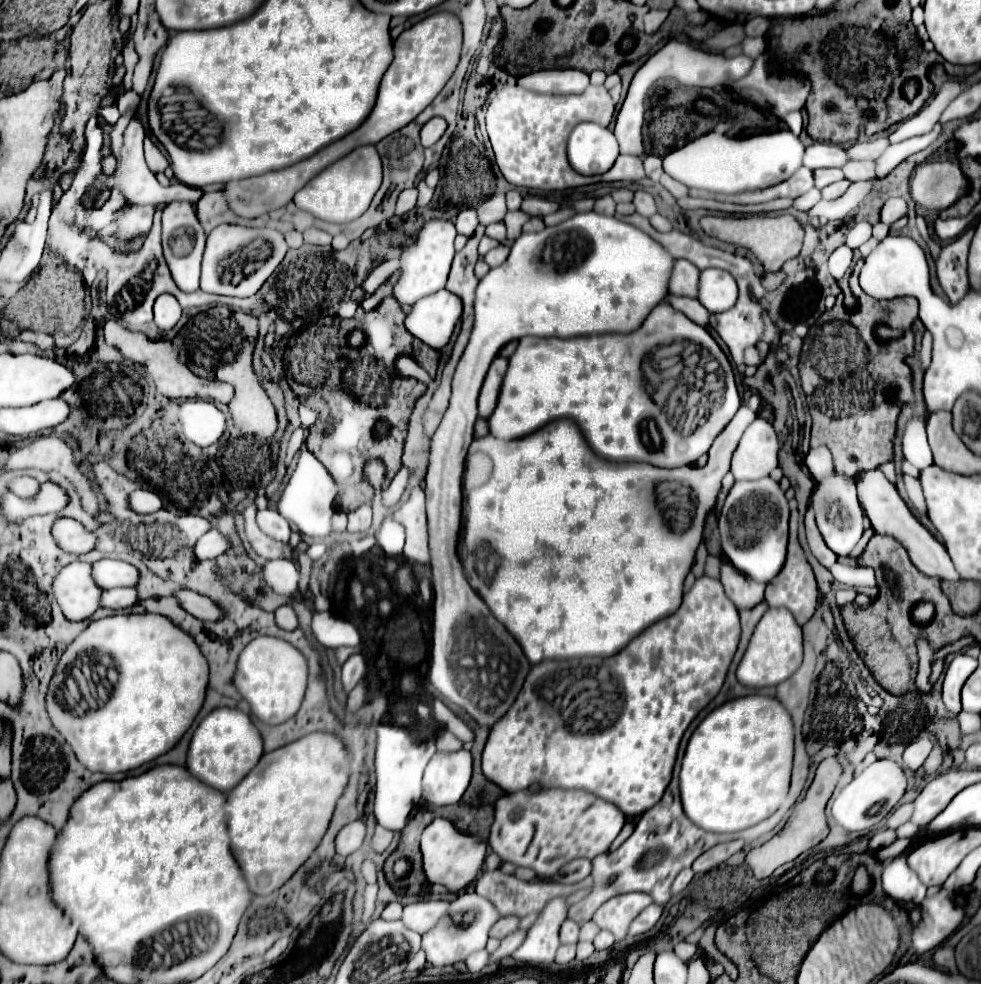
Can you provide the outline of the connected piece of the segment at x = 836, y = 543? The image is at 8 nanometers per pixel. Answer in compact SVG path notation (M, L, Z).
M834 470L830 476L826 476L814 484L810 504L814 508L816 524L818 524L818 530L824 538L826 546L838 556L848 556L864 532L864 526L862 526L864 514L862 514L858 494L856 494L856 478L850 474L844 474L840 470Z

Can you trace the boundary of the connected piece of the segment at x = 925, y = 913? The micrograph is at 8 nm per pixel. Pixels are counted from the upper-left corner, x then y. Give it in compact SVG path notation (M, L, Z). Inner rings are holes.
M934 894L922 900L922 918L912 930L912 948L924 954L942 944L964 920L964 910L956 906L950 894Z

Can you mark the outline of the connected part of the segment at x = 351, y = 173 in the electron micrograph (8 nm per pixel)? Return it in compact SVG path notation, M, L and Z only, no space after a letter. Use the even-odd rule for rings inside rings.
M358 146L348 156L336 160L326 170L322 170L302 190L298 190L298 194L294 196L294 204L300 210L306 210L320 220L334 222L334 224L346 224L346 222L360 218L368 210L380 184L382 184L382 164L380 164L380 156L376 148Z

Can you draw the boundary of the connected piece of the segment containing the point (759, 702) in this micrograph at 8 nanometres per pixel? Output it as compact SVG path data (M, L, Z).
M750 694L714 708L694 730L680 770L686 816L710 832L740 832L772 816L790 786L794 728L786 708L770 696Z

